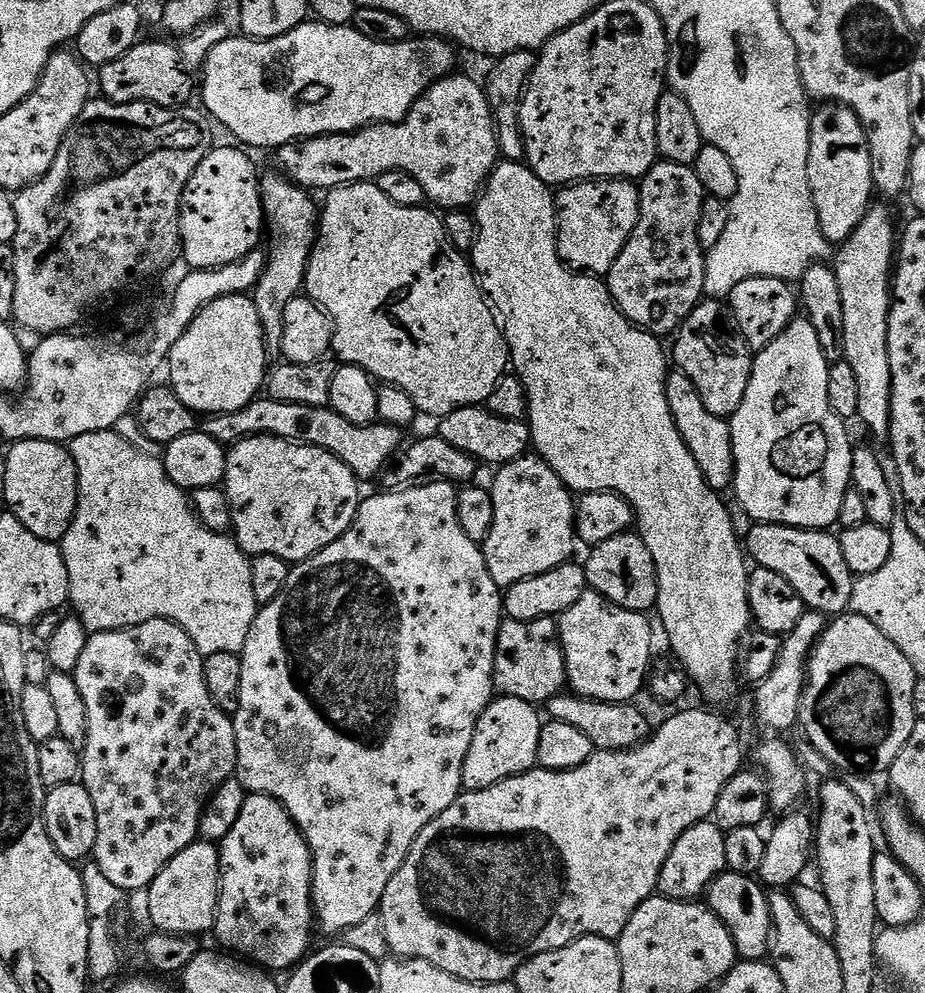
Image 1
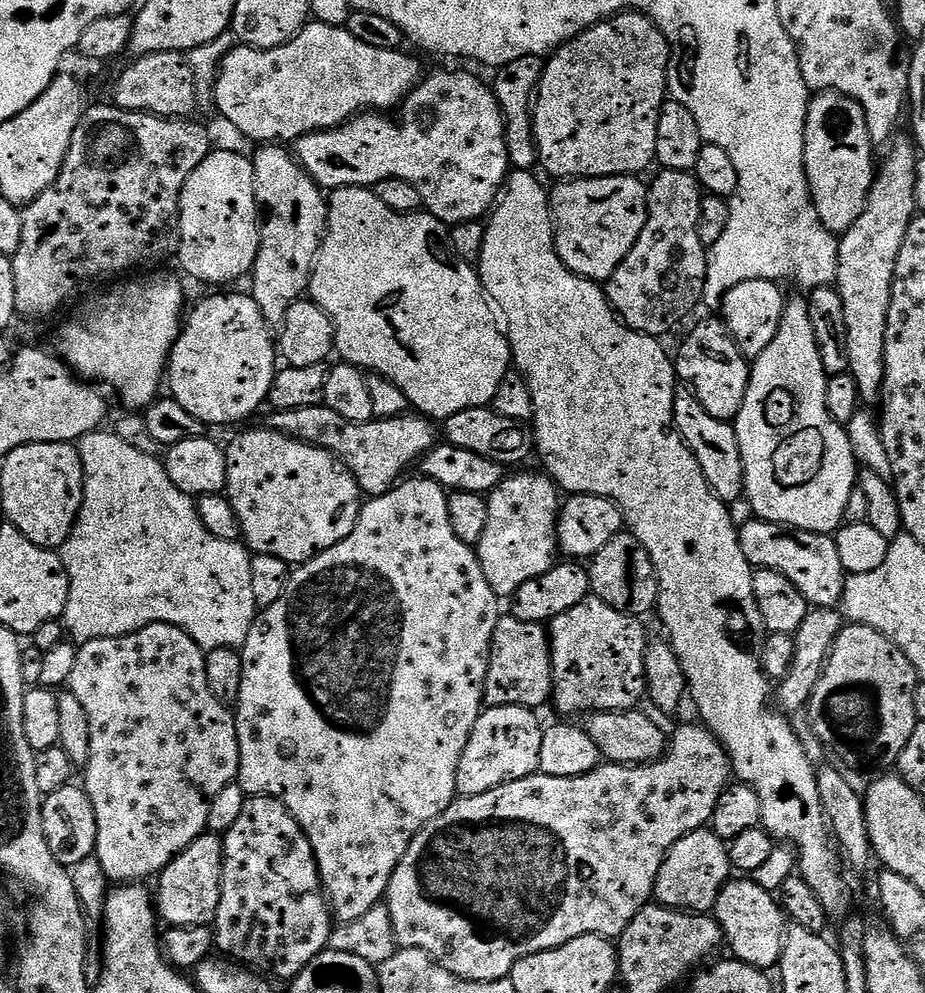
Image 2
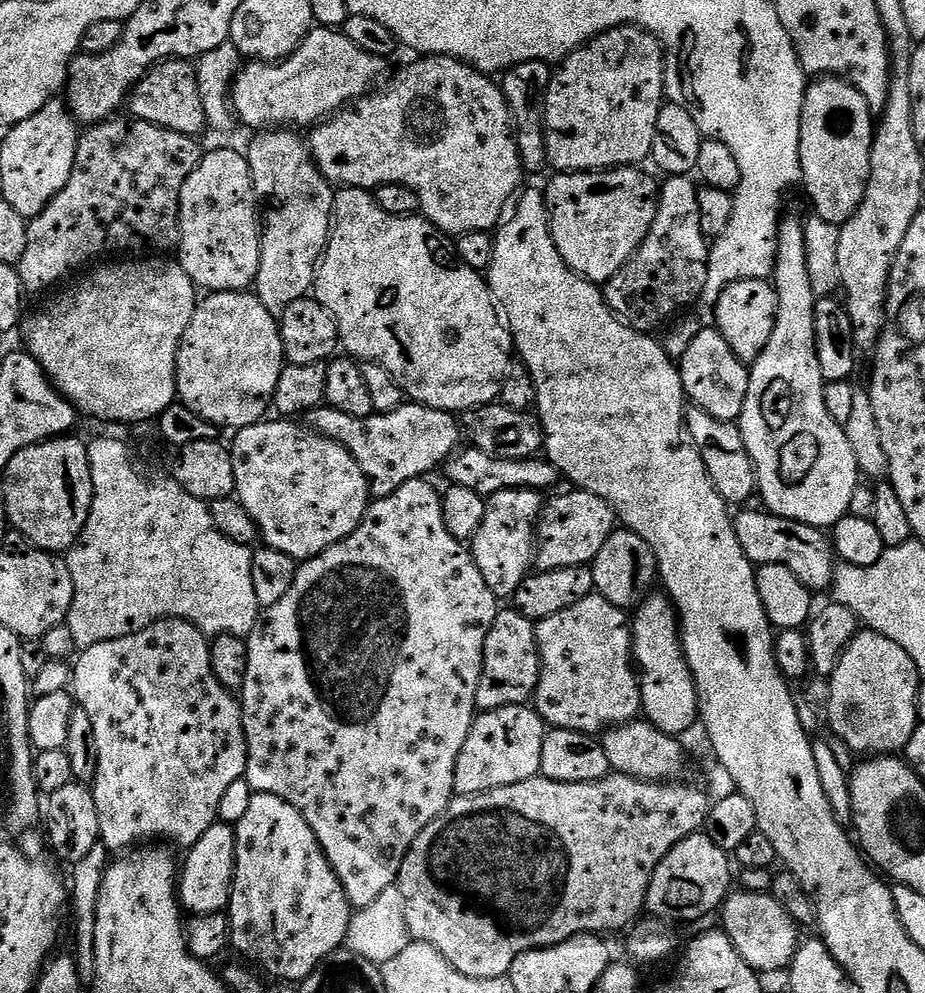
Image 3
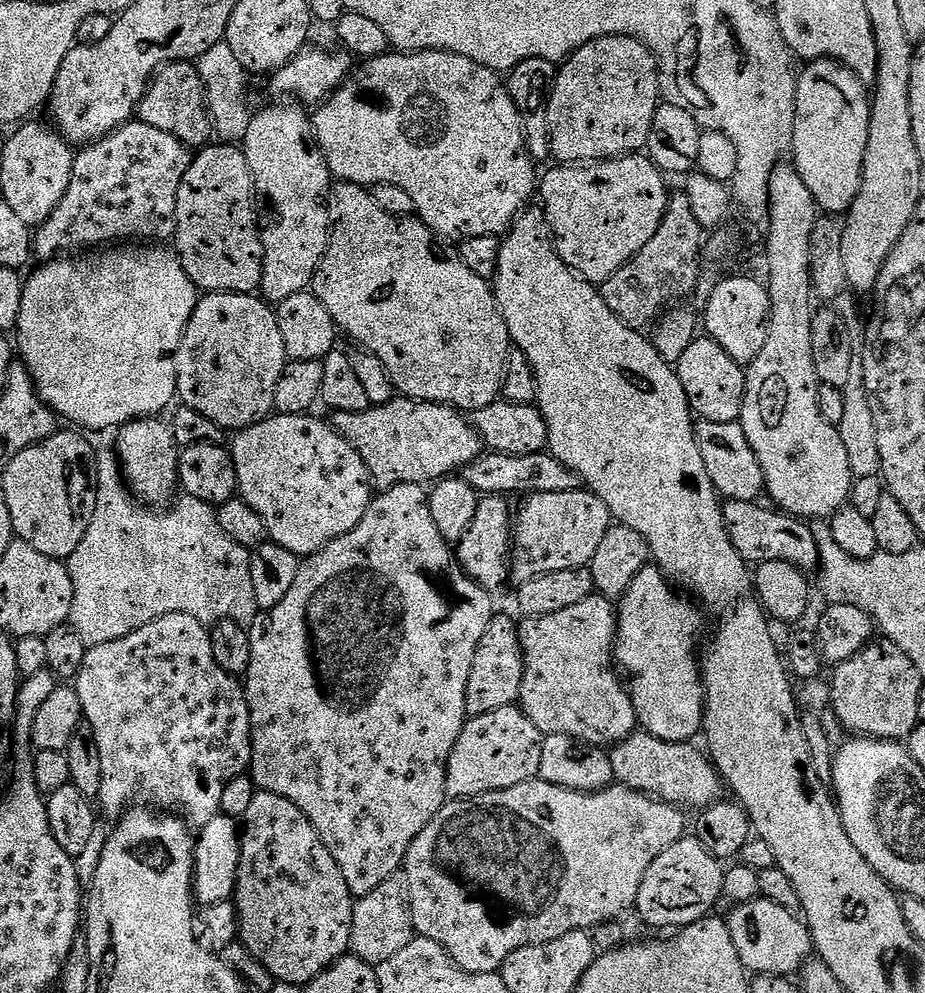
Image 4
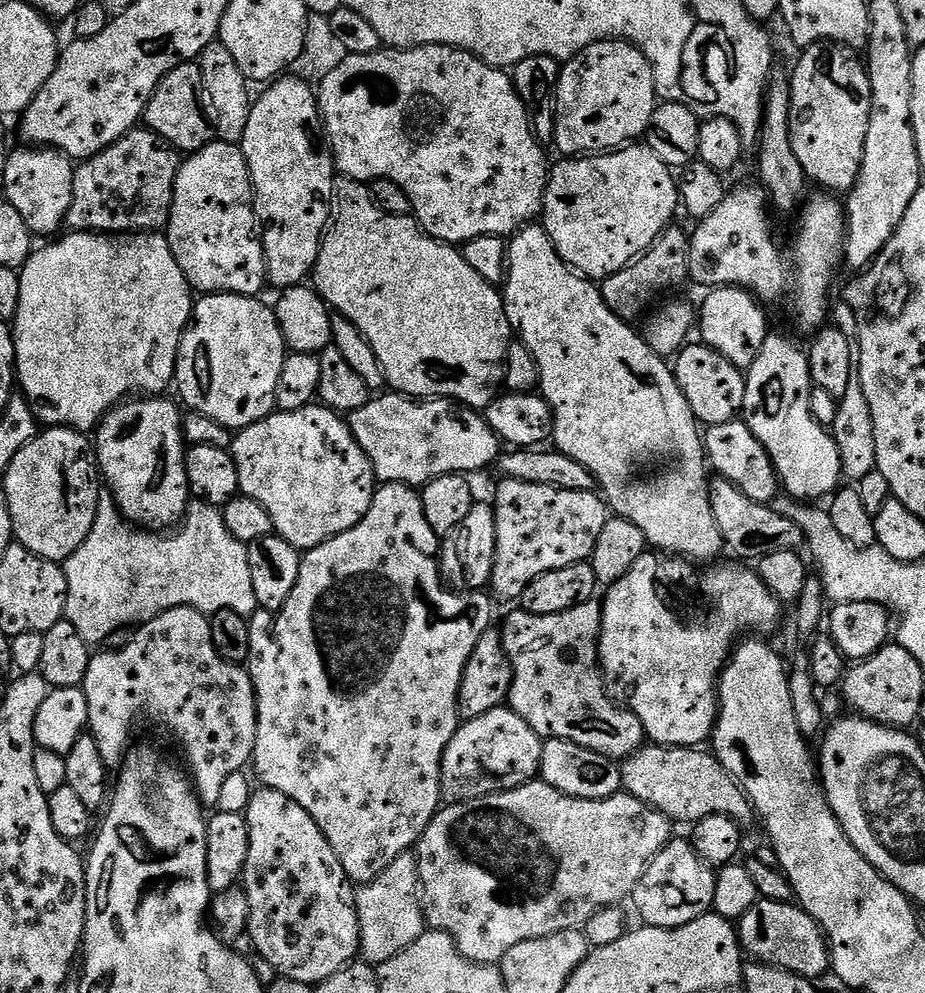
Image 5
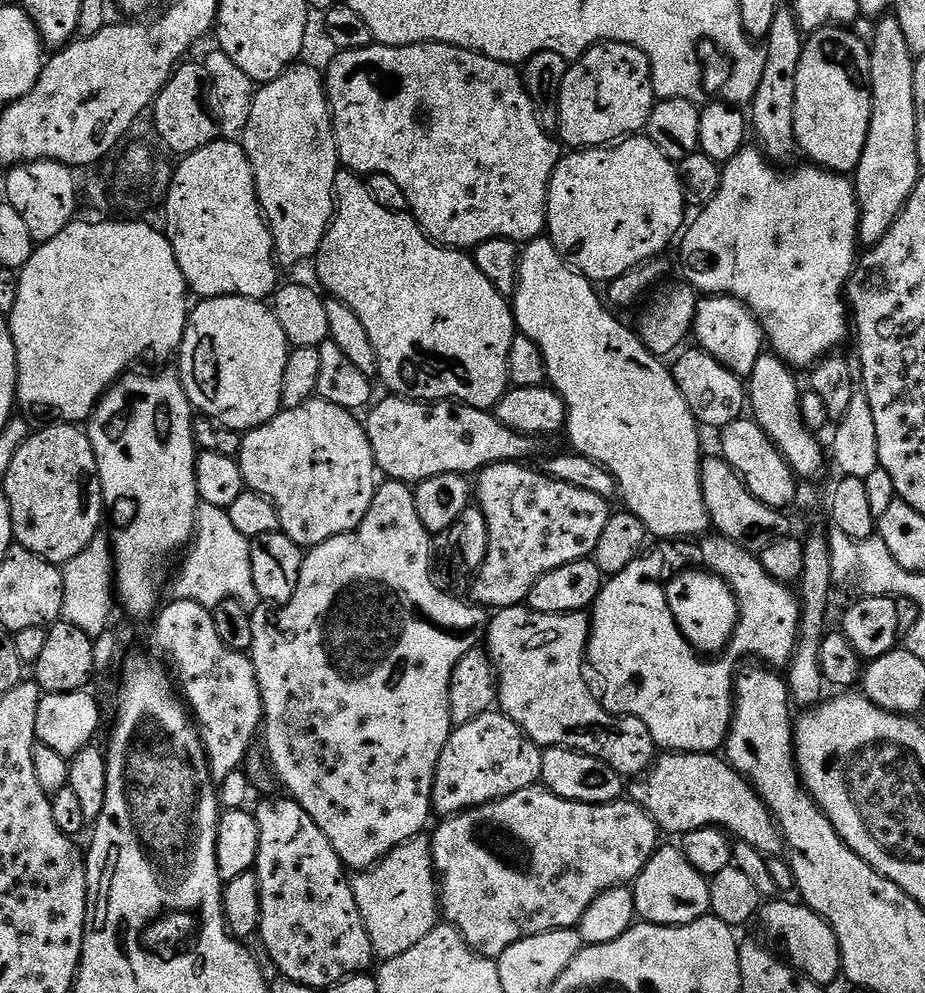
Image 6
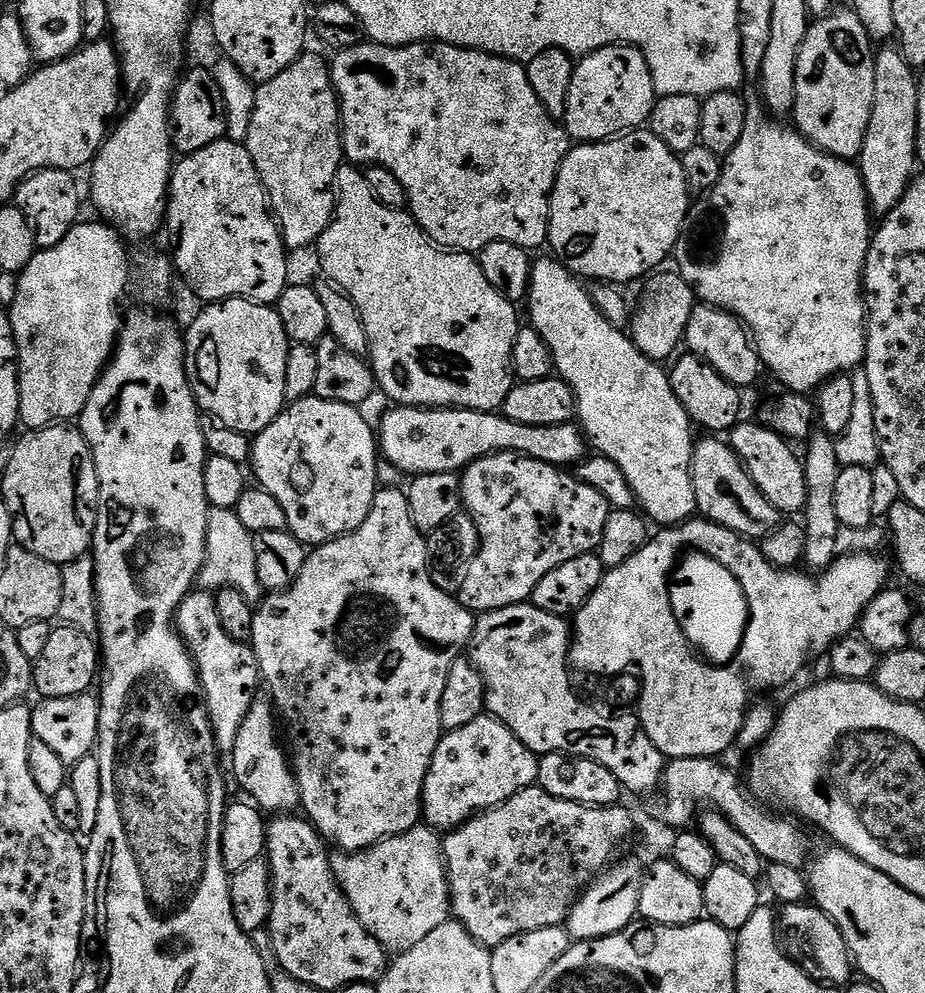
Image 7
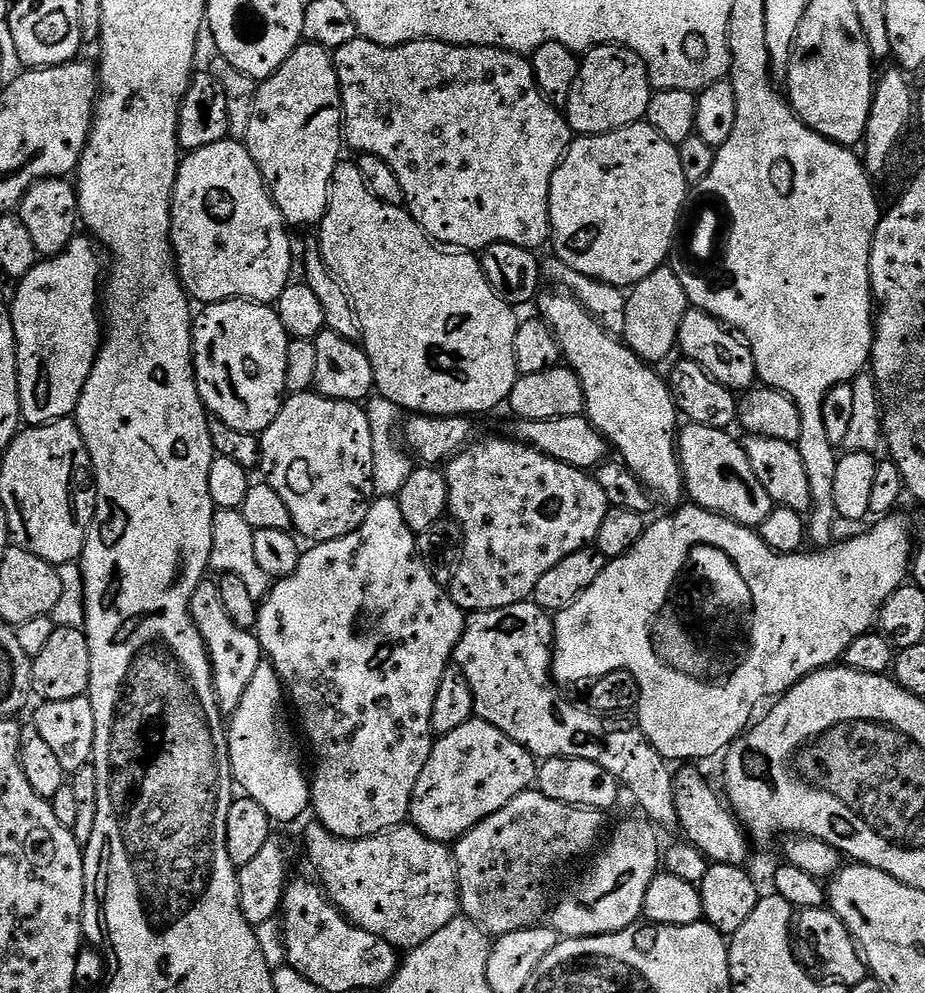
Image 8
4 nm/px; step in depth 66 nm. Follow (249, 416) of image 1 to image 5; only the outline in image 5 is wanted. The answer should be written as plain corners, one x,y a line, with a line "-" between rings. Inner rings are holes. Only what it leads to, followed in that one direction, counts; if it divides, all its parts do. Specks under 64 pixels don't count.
388,390
373,395
366,406
347,413
346,419
380,484
423,486
434,478
493,467
502,455
502,441
483,415
455,400
413,398

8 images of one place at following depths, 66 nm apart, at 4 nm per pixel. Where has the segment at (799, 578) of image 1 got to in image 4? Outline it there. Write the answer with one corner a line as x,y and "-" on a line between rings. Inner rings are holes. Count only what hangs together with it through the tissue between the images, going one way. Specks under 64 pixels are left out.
737,500
727,501
723,505
726,530
730,534
730,542
734,542
734,550
738,550
741,558
752,566
777,560
790,562
805,570
815,569
820,563
816,532
808,529
809,525
803,519
760,506
756,502
743,504

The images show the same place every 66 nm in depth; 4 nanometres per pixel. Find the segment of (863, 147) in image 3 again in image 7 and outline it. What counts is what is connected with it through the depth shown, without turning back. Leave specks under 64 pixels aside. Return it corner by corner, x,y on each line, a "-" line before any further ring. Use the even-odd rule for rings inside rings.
840,11
813,19
798,50
794,124
816,148
840,160
855,161
874,110
876,52
855,11

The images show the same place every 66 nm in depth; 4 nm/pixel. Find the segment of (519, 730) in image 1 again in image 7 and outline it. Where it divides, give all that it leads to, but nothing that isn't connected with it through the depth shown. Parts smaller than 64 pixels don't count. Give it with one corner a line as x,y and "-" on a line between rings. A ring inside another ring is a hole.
487,714
474,718
470,726
445,732
440,737
422,790
423,823
444,834
461,828
472,817
533,787
538,781
539,769
536,753
522,746
506,725

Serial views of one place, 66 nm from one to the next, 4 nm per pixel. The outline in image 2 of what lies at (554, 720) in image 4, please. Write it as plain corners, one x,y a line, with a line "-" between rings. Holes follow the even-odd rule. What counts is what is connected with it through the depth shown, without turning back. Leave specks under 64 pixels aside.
588,595
578,606
574,606
574,610
566,610
566,614
558,614
548,625
548,642
552,647
552,698
551,703
556,704
556,708
561,712
561,717
576,718
572,716
583,717
585,714
593,712
630,712
641,707
640,699
646,696
646,677
644,675
644,659
648,653
648,645
650,637
644,629
645,621
635,616
627,616
618,610
614,610
614,606
606,606
606,602
602,602
597,596

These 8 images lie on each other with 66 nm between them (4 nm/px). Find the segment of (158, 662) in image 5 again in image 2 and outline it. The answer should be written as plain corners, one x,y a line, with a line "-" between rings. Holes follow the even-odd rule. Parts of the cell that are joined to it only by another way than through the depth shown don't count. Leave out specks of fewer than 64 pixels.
151,624
142,630
132,632
129,636
114,638
98,638
79,645
74,674
68,679
67,687
82,702
86,710
86,718
90,718
90,762
82,770
82,787
94,806
94,814
98,818
98,838
96,839
95,855
102,862
102,870
106,870
106,878
116,886
133,882
148,882
148,879
159,877
164,867
190,842
205,835
212,800
218,798
221,790
226,790
240,774
240,747
236,733
236,718
229,705
222,703
210,690
210,682
206,682
206,653
203,648
182,630
173,624

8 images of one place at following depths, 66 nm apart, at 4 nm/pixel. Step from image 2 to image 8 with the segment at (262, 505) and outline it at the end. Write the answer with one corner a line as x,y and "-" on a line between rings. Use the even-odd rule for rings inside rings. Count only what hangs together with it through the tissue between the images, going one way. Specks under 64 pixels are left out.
315,390
289,395
280,407
278,418
274,418
274,422
270,422
268,429
260,436
259,471
264,472
263,479
280,495
282,502
286,502
286,510
290,510
293,529
301,537
304,535
308,542
325,544
334,538
342,538
346,534
358,530
358,526
362,526
362,522
366,522
366,514
374,499
374,446
370,446
370,422
367,411
359,403
351,400
331,400
321,396

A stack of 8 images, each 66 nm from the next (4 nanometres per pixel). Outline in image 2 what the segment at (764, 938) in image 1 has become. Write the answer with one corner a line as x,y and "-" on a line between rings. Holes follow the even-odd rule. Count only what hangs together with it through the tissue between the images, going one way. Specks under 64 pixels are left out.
732,878
718,894
714,909
714,919
720,925
727,947
732,947
731,955
744,964
749,964
761,970
775,969
780,963
780,955
784,949
786,935
786,917
780,906
780,901
773,893
764,892
751,878

